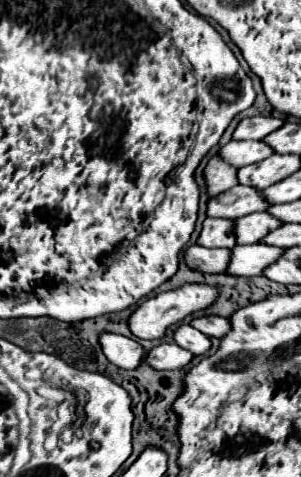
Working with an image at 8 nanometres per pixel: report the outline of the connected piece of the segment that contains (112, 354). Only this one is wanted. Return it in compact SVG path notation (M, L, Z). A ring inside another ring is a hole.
M101 333L99 343L109 363L117 365L119 369L133 369L143 359L143 347L135 339L117 333Z

